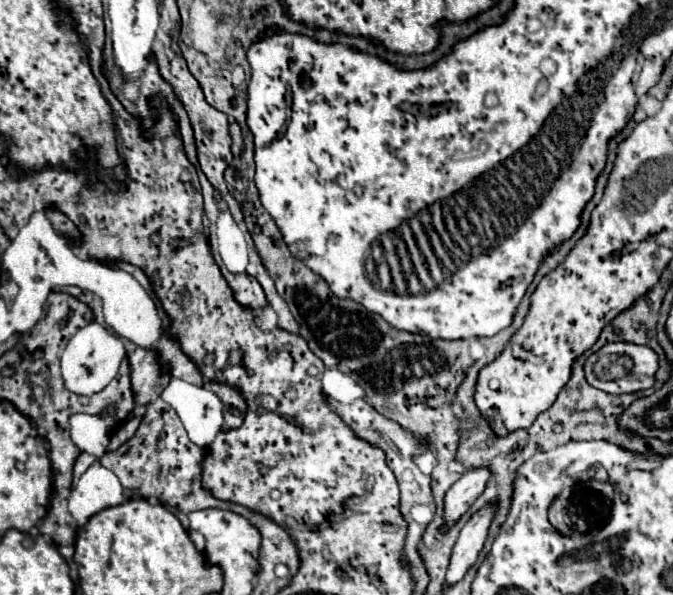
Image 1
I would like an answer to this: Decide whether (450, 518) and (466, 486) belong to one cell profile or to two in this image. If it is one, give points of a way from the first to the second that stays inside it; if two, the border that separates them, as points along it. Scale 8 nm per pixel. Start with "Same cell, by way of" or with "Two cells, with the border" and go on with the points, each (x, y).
Same cell, by way of (459, 493)

